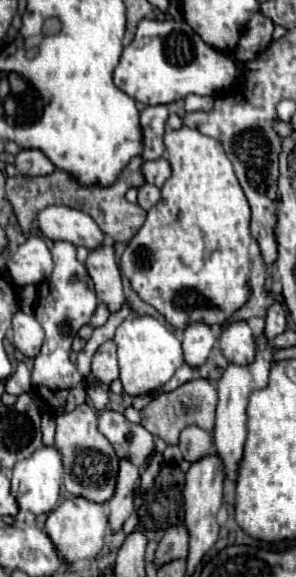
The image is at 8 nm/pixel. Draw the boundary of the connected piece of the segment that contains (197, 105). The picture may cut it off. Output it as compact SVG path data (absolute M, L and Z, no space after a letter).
M189 95L185 99L185 111L187 113L195 113L195 111L211 111L211 107L215 105L213 97L201 97L201 95Z

